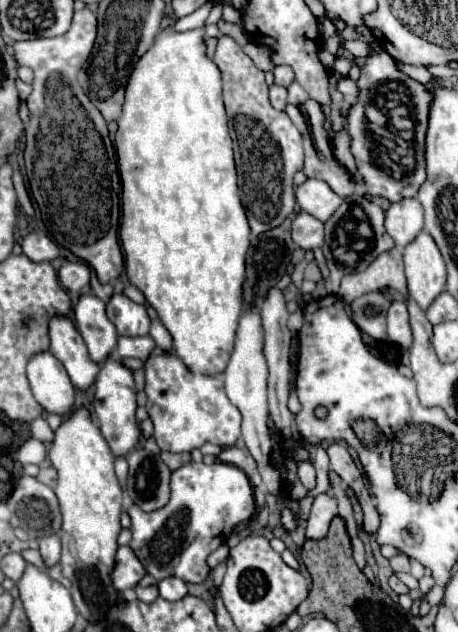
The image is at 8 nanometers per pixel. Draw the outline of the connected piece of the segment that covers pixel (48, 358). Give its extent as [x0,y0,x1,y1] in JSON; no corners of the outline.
[27,352,75,416]

